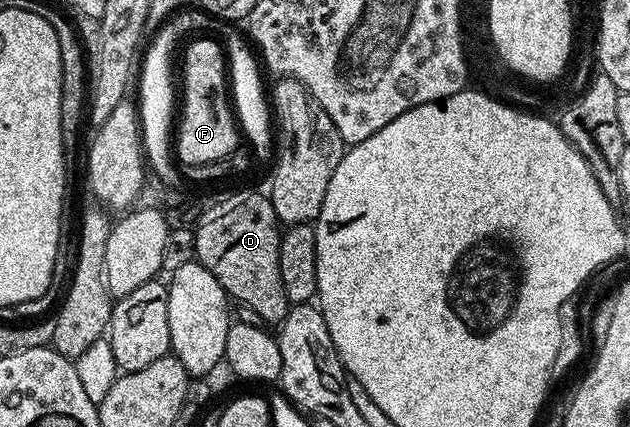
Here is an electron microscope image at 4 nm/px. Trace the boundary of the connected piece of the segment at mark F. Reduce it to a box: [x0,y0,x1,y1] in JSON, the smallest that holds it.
[176,37,240,165]

